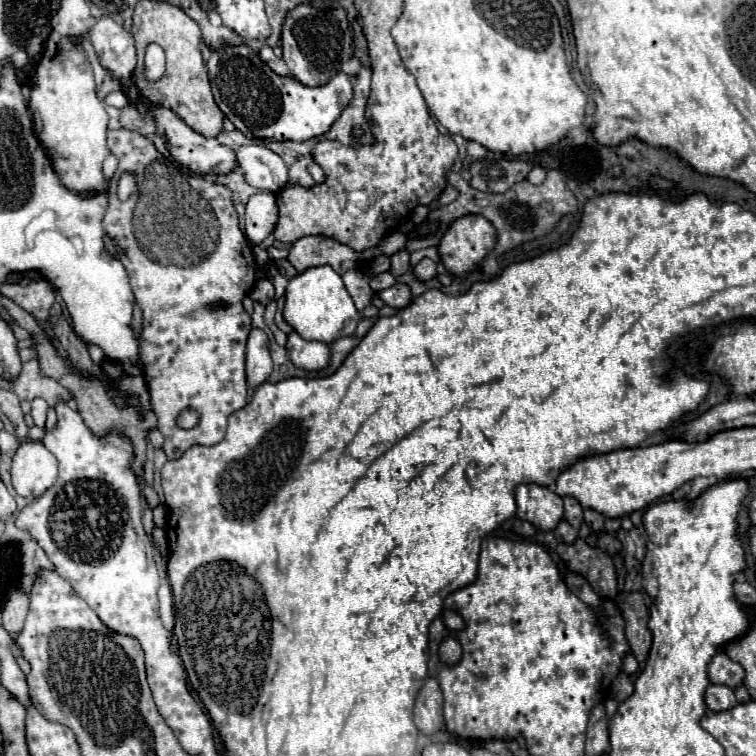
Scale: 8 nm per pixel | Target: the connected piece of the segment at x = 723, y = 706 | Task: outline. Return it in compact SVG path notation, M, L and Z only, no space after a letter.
M709 684L707 692L705 692L705 702L707 702L707 708L711 712L727 710L727 708L731 708L731 706L737 704L733 690L727 688L727 686L723 686L723 684Z

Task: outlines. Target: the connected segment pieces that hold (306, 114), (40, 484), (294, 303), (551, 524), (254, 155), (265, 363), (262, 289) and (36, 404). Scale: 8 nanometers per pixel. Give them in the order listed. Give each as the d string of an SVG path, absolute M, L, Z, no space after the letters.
M245 44L213 50L207 60L207 70L217 106L235 128L249 138L303 142L323 136L353 98L349 74L339 72L325 86L309 88L299 84L293 76L277 76L261 62L259 54Z
M23 442L13 456L11 478L19 496L39 498L57 478L57 460L43 442Z
M317 266L289 280L283 318L305 340L319 340L323 344L331 344L355 332L357 322L359 322L359 312L349 292L345 290L341 276L331 266Z
M521 484L515 488L517 516L539 530L553 530L563 518L563 500L545 486Z
M247 144L235 148L235 154L237 166L243 170L247 184L273 194L287 184L287 166L281 156L277 156L269 148L261 144Z
M253 328L247 340L247 384L251 388L263 384L273 370L269 356L269 340L261 328Z
M265 278L265 280L259 280L259 282L253 286L253 290L249 292L249 298L251 298L253 302L263 304L263 306L267 306L267 304L273 300L273 296L275 296L273 284L271 284L267 278Z
M35 398L33 400L33 410L31 410L31 416L33 416L33 420L35 420L35 426L39 426L39 428L43 428L43 424L45 424L45 418L47 418L47 402L45 400L41 400L41 398Z

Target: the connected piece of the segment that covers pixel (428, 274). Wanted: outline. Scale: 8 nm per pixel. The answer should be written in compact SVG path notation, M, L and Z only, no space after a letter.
M429 258L421 260L417 266L413 266L413 274L415 274L415 278L417 278L419 282L427 282L427 280L435 278L435 274L437 274L437 270L435 270L435 262L429 260Z

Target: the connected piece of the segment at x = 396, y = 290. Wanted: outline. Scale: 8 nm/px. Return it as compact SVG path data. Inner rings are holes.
M395 284L395 286L391 286L391 288L381 290L381 292L379 292L379 298L381 298L387 306L399 310L399 308L405 308L405 306L411 302L411 292L409 292L409 288L407 288L405 284Z

